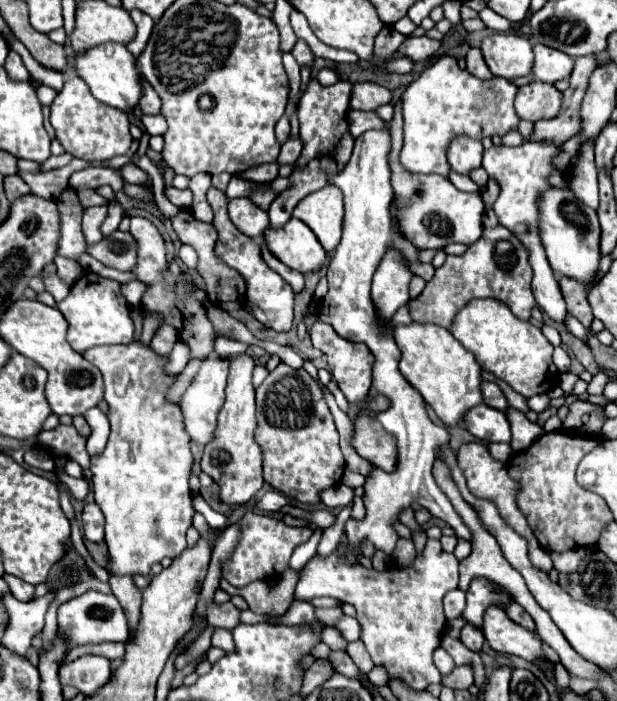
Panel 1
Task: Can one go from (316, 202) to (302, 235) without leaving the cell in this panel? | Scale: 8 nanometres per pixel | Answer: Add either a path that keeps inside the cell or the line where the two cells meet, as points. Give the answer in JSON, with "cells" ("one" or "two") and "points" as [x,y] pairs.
{"cells":"two","points":[[292,217],[301,220],[314,232],[327,253]]}

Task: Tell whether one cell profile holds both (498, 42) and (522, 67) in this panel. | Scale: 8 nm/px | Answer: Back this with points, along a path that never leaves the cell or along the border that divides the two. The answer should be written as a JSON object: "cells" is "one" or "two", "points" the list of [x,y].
{"cells":"one","points":[[512,54]]}

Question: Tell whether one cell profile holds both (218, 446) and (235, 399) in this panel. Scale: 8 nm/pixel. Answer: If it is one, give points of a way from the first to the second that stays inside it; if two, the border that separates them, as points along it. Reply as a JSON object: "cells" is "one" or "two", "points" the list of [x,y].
{"cells":"one","points":[[223,439]]}

